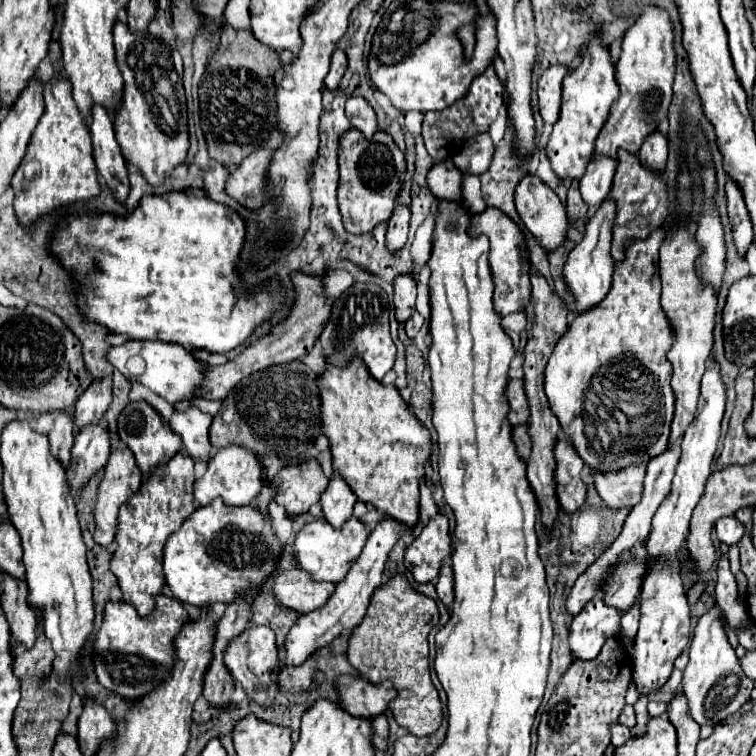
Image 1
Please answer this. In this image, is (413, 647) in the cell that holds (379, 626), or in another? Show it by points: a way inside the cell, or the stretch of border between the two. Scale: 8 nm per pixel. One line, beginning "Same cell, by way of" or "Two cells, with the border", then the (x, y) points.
Same cell, by way of (379, 629)

